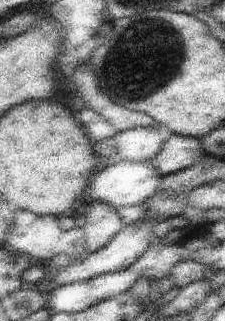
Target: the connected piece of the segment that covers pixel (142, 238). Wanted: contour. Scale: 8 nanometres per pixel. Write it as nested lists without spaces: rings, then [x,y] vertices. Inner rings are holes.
[[[141,220],[124,228],[101,250],[92,253],[84,260],[73,259],[69,266],[60,267],[52,276],[57,285],[64,286],[73,282],[85,281],[106,273],[126,270],[133,265],[151,245],[153,238],[162,230],[155,220]]]

